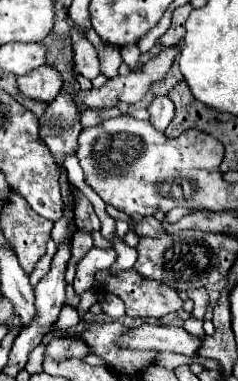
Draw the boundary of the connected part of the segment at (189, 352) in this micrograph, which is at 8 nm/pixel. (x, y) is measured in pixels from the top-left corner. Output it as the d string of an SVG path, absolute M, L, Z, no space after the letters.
M140 325L130 333L126 333L124 337L120 337L120 343L132 349L158 349L158 351L182 353L186 357L198 357L202 339L204 337L194 337L184 327L178 325L168 325L168 327Z

